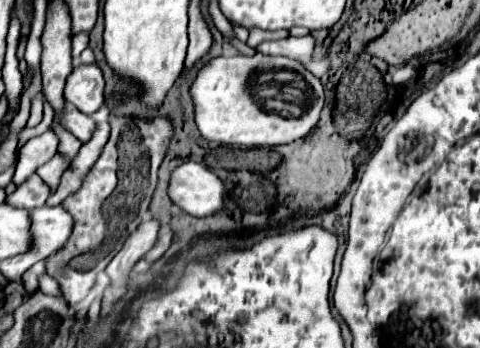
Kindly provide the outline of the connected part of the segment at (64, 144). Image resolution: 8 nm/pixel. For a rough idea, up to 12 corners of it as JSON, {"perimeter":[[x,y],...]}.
{"perimeter":[[53,123],[59,131],[59,151],[65,153],[69,161],[77,155],[81,143],[61,125]]}

